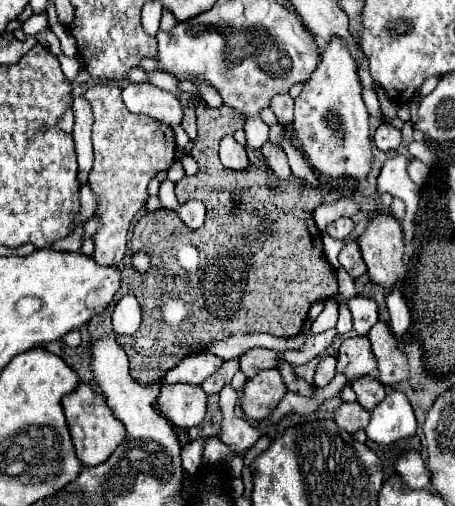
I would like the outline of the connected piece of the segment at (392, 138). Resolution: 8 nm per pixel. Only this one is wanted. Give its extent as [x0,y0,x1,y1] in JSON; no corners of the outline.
[374,123,400,151]

